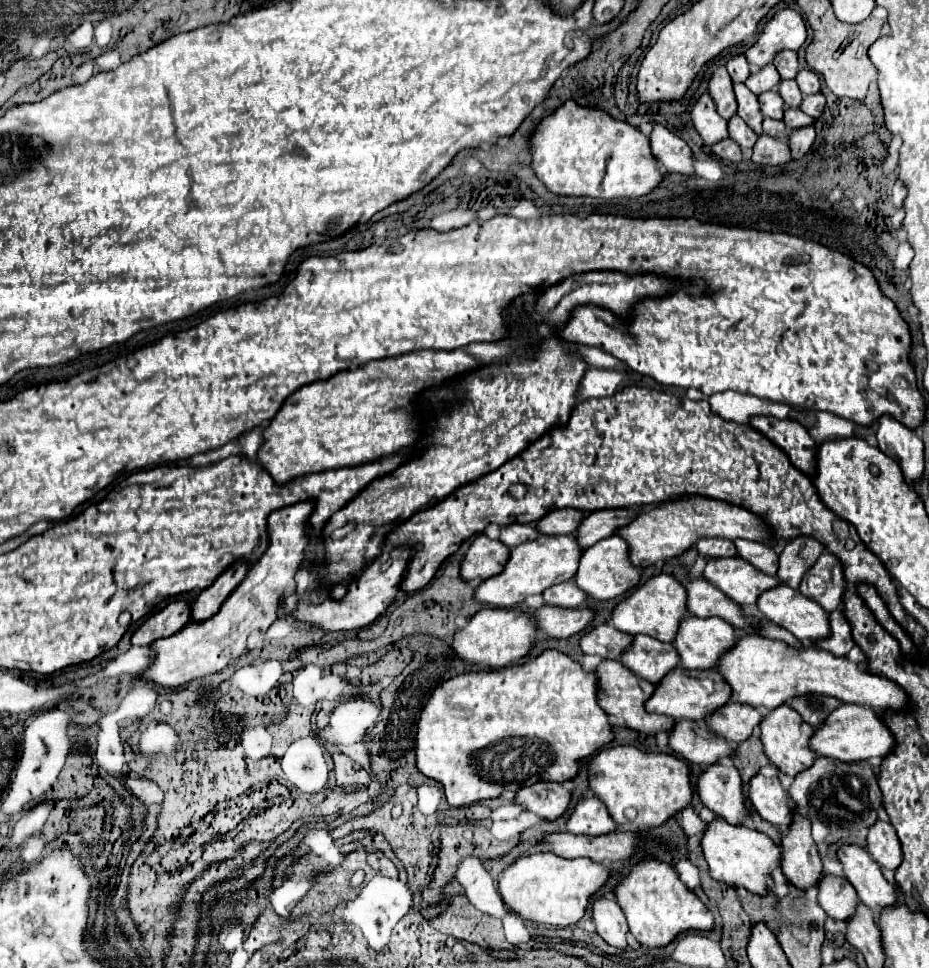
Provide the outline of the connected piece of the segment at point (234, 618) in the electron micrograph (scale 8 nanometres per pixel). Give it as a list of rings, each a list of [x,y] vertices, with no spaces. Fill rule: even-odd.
[[[298,502],[282,510],[274,510],[268,516],[268,548],[261,558],[250,566],[246,578],[224,600],[220,610],[202,622],[188,622],[180,632],[160,638],[150,644],[154,652],[152,664],[140,674],[140,678],[164,688],[178,688],[196,678],[210,676],[224,670],[232,658],[246,652],[246,640],[252,632],[266,632],[282,614],[282,602],[296,594],[294,574],[304,558],[310,524],[308,518],[314,510],[314,502]]]

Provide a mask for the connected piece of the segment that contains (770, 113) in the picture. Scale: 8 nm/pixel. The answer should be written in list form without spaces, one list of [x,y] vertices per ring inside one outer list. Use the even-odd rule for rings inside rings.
[[[776,90],[772,92],[764,92],[758,96],[758,102],[760,102],[760,110],[764,116],[768,118],[782,118],[782,110],[784,110],[784,100],[776,94]]]

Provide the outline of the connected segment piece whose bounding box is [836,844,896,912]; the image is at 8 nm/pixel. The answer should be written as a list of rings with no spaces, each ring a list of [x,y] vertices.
[[[844,844],[836,854],[844,866],[844,876],[866,906],[880,912],[884,906],[896,902],[896,888],[882,876],[880,866],[870,858],[866,848]]]

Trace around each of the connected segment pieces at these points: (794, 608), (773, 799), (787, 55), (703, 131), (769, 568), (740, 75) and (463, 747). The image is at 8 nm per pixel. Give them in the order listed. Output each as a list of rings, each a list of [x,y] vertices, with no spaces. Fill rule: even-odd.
[[[786,584],[762,592],[756,606],[766,618],[784,626],[798,640],[820,640],[830,634],[828,612]]]
[[[756,774],[748,784],[748,798],[754,810],[772,824],[786,828],[792,822],[792,806],[780,780]]]
[[[782,50],[774,58],[774,66],[782,78],[796,78],[798,74],[798,56],[792,50]]]
[[[702,94],[694,102],[694,106],[690,110],[690,120],[692,120],[694,128],[698,130],[698,134],[702,136],[704,144],[708,144],[708,146],[722,138],[728,138],[726,120],[718,116],[716,106],[708,94]]]
[[[734,540],[734,546],[738,550],[738,554],[748,560],[752,566],[756,566],[760,572],[768,574],[768,576],[776,576],[778,570],[778,554],[774,550],[772,544],[762,544],[762,542],[754,542],[754,540]]]
[[[738,54],[738,56],[730,58],[730,60],[726,62],[726,70],[728,70],[728,74],[730,74],[730,78],[732,78],[734,82],[744,82],[744,80],[748,78],[748,74],[750,74],[746,56],[744,56],[744,54]]]
[[[544,650],[524,664],[512,664],[502,670],[468,672],[438,684],[418,720],[416,766],[424,776],[444,786],[446,800],[452,808],[496,798],[502,790],[518,790],[514,798],[516,804],[526,806],[526,810],[544,820],[554,820],[564,814],[570,800],[570,790],[556,782],[574,778],[578,760],[592,756],[612,738],[608,718],[596,700],[596,676],[584,672],[582,666],[566,654]]]

